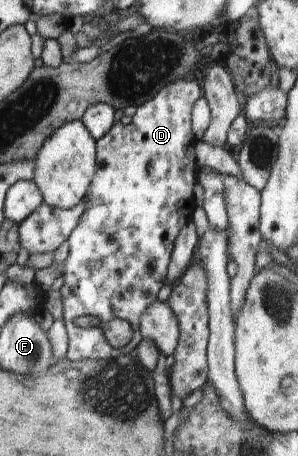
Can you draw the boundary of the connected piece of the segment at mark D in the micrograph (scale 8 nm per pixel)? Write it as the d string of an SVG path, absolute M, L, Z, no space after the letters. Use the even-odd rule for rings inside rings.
M193 78L175 80L141 104L129 120L114 123L102 138L95 141L97 167L84 195L84 212L67 238L69 252L61 272L64 283L59 291L63 304L63 323L68 337L65 358L69 361L112 360L120 355L135 356L135 348L142 339L139 320L146 308L156 301L160 288L167 283L167 268L176 237L191 219L196 207L192 189L197 183L199 168L191 110L202 95L200 86ZM77 316L94 316L101 324L112 319L128 321L132 327L130 342L124 348L112 348L103 335L101 324L80 327L74 323Z

